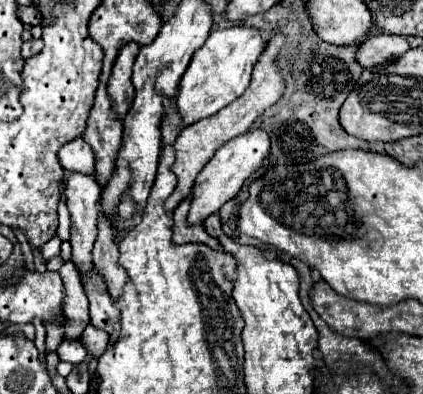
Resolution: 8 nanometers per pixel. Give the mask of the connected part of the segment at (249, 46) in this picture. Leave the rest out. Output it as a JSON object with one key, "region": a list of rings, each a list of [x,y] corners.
{"region":[[[234,25],[212,29],[208,41],[194,53],[178,87],[180,91],[176,105],[180,109],[180,115],[186,117],[186,123],[196,123],[198,119],[210,117],[240,97],[250,85],[252,69],[258,63],[264,47],[266,41],[256,27]]]}

